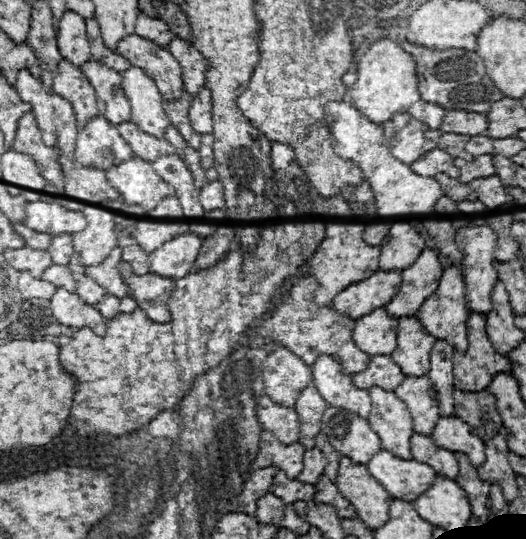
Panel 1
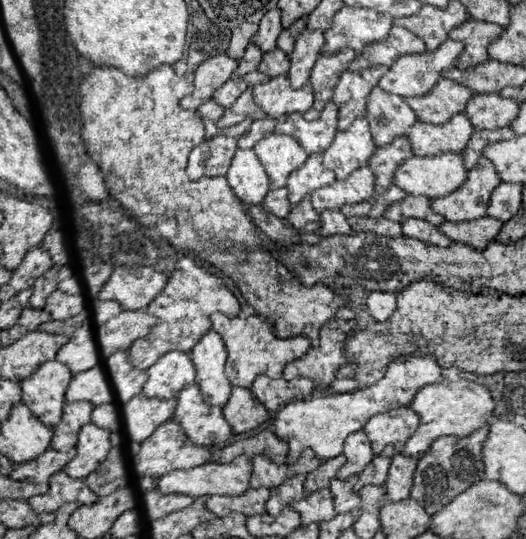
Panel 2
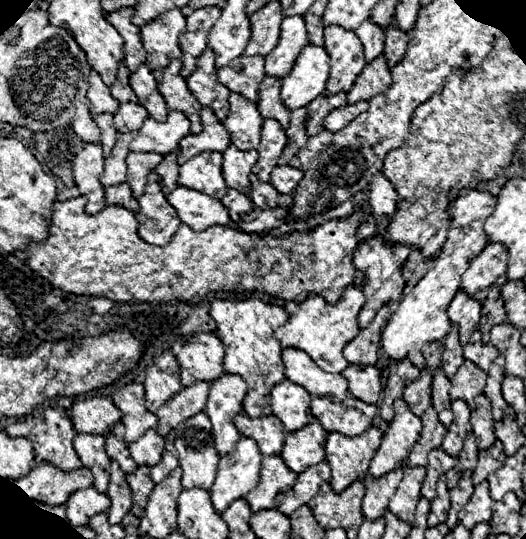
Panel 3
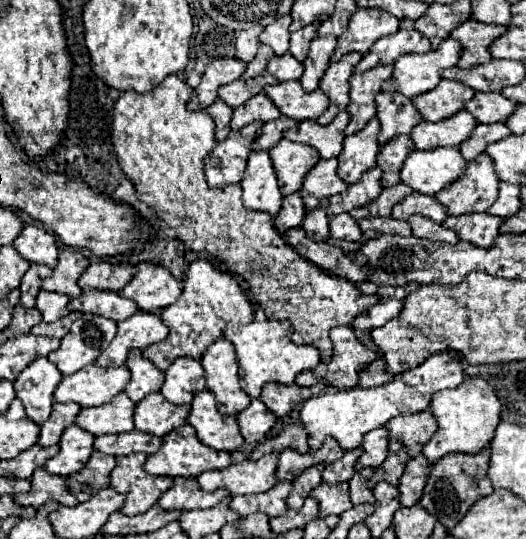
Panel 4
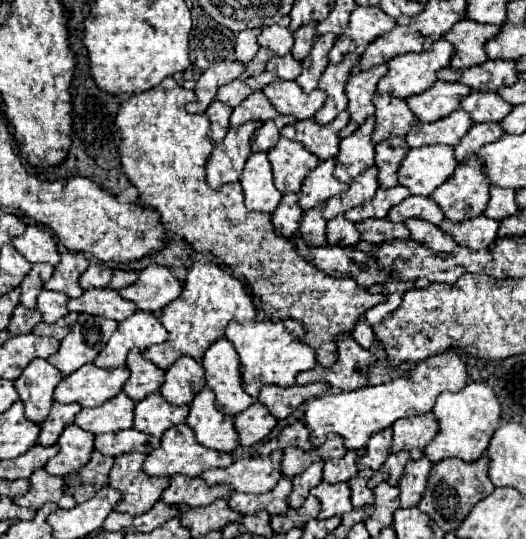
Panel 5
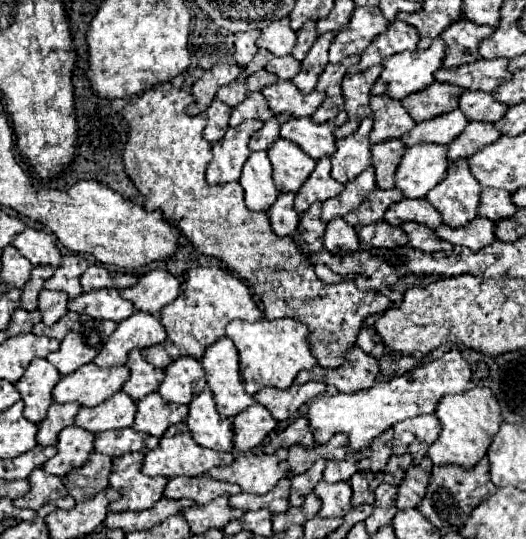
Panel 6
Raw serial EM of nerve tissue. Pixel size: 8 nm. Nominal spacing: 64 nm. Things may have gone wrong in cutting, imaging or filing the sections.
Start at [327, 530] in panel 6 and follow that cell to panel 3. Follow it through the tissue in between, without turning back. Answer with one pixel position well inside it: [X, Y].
[482, 418]

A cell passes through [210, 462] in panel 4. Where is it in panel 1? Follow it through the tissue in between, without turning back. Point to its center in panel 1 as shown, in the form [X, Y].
[446, 313]

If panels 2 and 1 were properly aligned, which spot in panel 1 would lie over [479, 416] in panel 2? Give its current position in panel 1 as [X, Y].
[399, 55]

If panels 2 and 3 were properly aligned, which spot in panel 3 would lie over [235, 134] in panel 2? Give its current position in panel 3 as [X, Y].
[155, 189]

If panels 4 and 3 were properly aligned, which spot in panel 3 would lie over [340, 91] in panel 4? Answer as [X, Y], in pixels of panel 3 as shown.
[185, 101]

